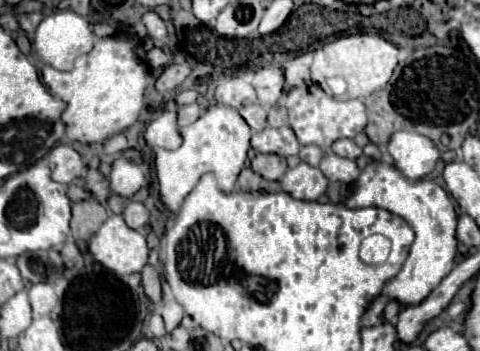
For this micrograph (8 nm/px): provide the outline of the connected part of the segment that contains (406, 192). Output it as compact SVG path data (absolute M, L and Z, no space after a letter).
M372 160L360 172L358 180L354 182L354 190L344 200L344 204L348 208L362 208L362 206L384 208L384 210L404 218L416 234L416 240L410 246L410 252L408 252L408 258L402 266L402 270L392 280L388 280L384 284L382 292L370 302L370 306L366 308L366 312L360 318L362 326L378 324L380 314L390 300L396 300L404 306L418 306L442 282L442 278L450 274L450 270L454 266L456 248L458 248L458 240L456 240L458 216L456 216L454 204L450 202L448 194L434 180L428 180L428 178L406 180L392 164Z

